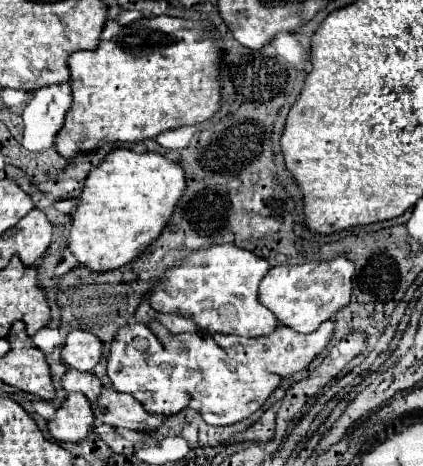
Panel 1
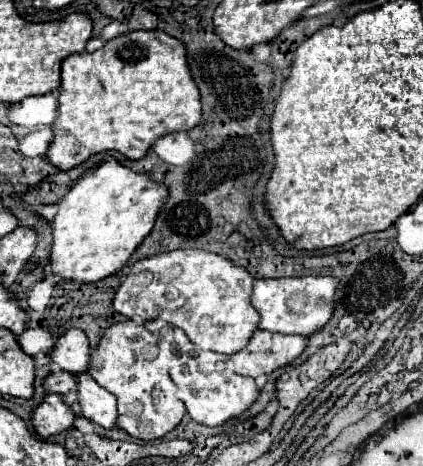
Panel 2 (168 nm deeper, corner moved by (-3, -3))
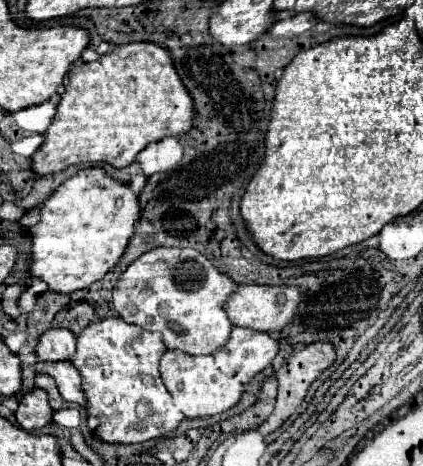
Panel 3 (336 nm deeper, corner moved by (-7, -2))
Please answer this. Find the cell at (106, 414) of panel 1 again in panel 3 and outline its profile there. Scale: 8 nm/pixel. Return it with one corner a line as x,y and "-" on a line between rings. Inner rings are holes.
47,361
43,365
41,373
55,379
57,389
59,389
59,393
65,401
79,403
79,405
85,407
85,393
81,389
81,375
77,375
73,365
69,365
67,361
55,361
55,363

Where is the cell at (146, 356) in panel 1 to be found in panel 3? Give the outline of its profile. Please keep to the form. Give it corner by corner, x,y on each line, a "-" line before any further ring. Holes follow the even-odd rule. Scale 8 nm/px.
109,317
103,321
95,321
77,335
77,351
69,357
69,361
81,373
81,383
87,399
87,427
105,443
145,443
157,437
167,435
177,429
183,421
181,411
171,403
169,391
165,389
159,375
159,359
165,353
165,345
161,345
161,337
157,333
149,333
139,325
125,323
121,317

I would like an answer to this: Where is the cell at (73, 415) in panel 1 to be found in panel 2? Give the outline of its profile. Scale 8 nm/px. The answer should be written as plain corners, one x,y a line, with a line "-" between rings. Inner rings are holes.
47,394
33,412
33,426
41,438
49,438
73,428
75,418
77,414
63,402
61,394

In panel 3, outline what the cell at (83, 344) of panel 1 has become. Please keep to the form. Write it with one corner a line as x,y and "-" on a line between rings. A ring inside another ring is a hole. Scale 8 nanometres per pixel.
49,329
39,337
35,353
41,361
65,361
73,355
75,335
67,329

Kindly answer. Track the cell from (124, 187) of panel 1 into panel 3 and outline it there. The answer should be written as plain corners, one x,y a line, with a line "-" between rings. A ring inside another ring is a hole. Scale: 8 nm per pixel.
89,167
77,171
65,183
61,183
39,207
41,217
39,221
27,229
31,237
31,259
29,259
29,273
31,277
43,279
49,291
55,293
73,293
77,289
85,289
91,283
103,279
103,275
117,265
119,257
123,255
129,237
137,225
137,217
141,209
137,209
137,195
131,191
129,185
111,179
103,169

